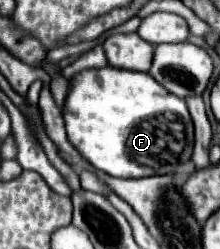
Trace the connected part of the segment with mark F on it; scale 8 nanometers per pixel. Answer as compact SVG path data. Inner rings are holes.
M92 68L74 76L64 110L66 132L74 148L98 170L116 178L144 178L176 172L178 164L192 158L194 124L182 98L166 92L148 72L126 72L120 68Z

